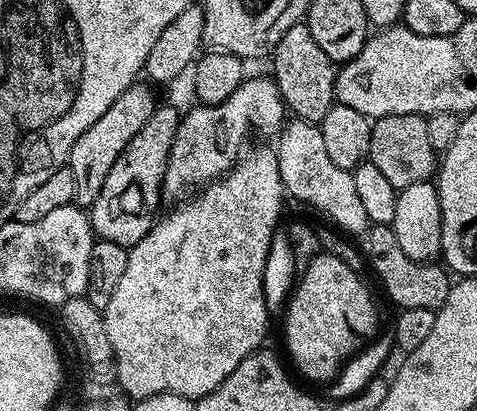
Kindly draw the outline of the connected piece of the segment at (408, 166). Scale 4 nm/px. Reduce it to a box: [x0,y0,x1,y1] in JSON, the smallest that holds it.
[368,114,439,192]

